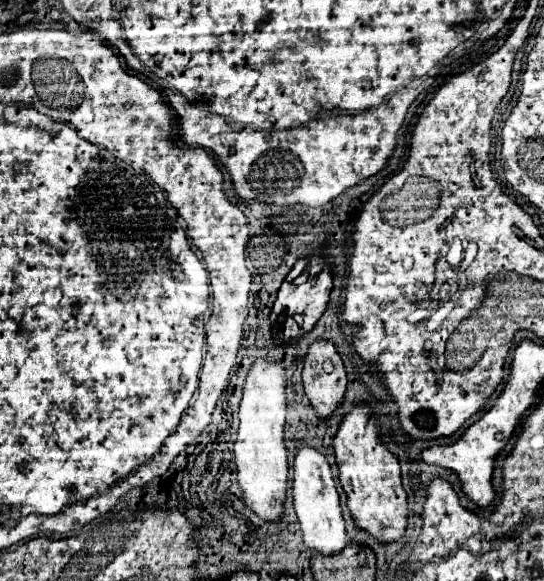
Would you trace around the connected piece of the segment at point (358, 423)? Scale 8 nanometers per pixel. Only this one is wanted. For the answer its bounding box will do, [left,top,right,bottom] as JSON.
[334,406,408,544]

